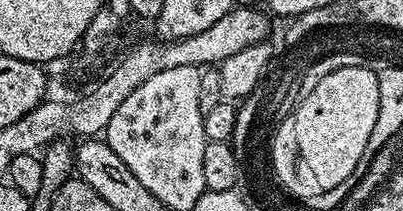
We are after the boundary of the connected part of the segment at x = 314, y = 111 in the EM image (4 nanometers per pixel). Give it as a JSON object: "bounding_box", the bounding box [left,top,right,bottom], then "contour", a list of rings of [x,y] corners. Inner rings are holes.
{"bounding_box":[293,67,377,191],"contour":[[[345,67],[330,72],[313,92],[301,100],[293,111],[295,120],[295,146],[299,149],[299,158],[303,166],[315,177],[317,187],[324,191],[334,188],[340,180],[345,179],[353,168],[357,168],[357,160],[369,144],[369,136],[373,132],[373,123],[377,121],[377,73],[369,67]]]}

